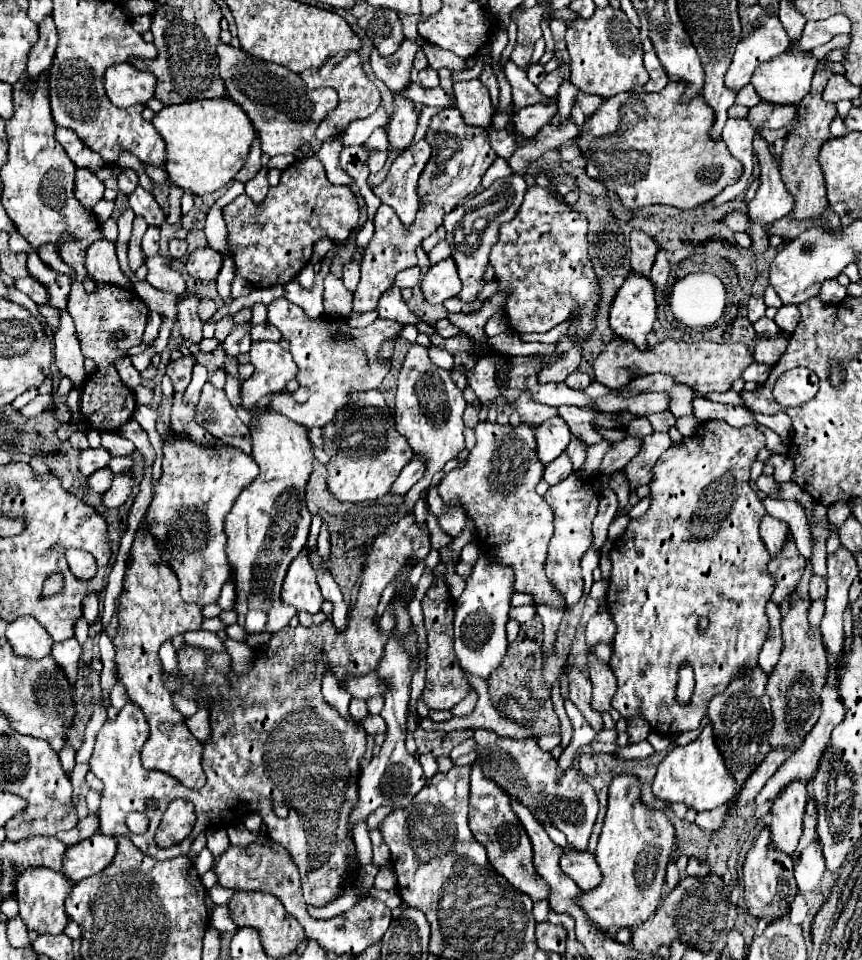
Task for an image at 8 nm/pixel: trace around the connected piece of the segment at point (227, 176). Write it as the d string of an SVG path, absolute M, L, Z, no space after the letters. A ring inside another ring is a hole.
M231 99L169 105L155 113L151 123L167 145L167 161L163 165L167 179L191 195L207 195L233 181L255 139L255 129L247 113Z

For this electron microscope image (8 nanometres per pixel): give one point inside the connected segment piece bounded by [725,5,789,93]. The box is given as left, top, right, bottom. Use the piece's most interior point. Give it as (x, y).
(763, 37)

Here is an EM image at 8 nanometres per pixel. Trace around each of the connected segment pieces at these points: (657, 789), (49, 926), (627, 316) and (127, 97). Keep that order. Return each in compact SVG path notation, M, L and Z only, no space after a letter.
M707 725L701 735L685 745L675 747L667 753L667 757L659 763L657 775L653 781L653 795L667 803L685 803L695 811L711 811L723 803L727 803L737 789L737 783L727 773L727 767L717 751L711 725Z
M27 869L23 877L17 881L17 903L19 903L19 915L27 929L33 929L37 933L51 933L57 935L65 929L67 923L67 913L63 909L65 897L69 895L73 883L69 883L67 877L61 877L59 871L53 869Z
M631 275L615 295L609 311L609 325L621 341L633 343L641 351L649 351L647 335L653 331L655 287L647 277Z
M129 63L111 65L105 73L105 93L115 107L131 107L147 103L155 91L155 77L149 71L139 71Z

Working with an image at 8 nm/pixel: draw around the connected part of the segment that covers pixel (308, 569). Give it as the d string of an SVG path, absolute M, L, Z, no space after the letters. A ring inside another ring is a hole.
M301 551L299 557L293 559L293 565L289 565L281 597L287 605L293 605L295 609L307 611L311 615L321 609L323 595L305 551Z

